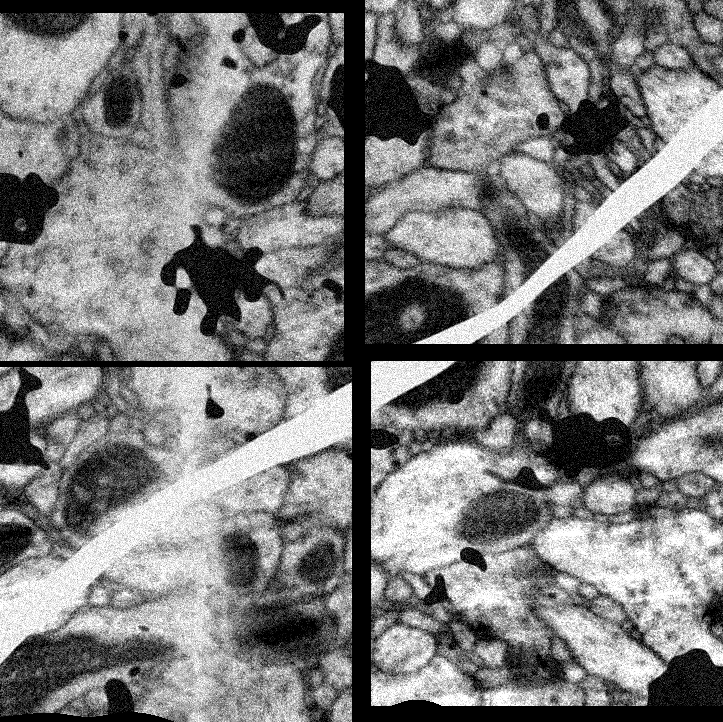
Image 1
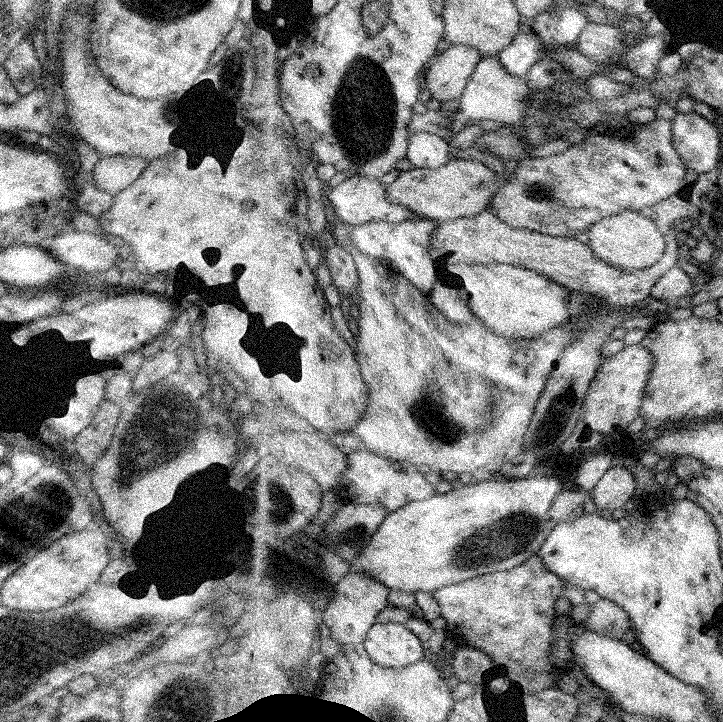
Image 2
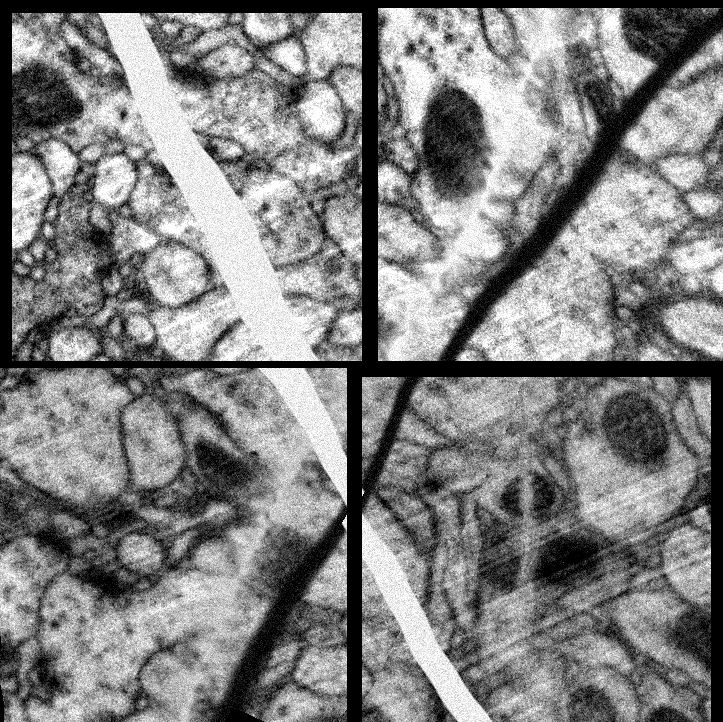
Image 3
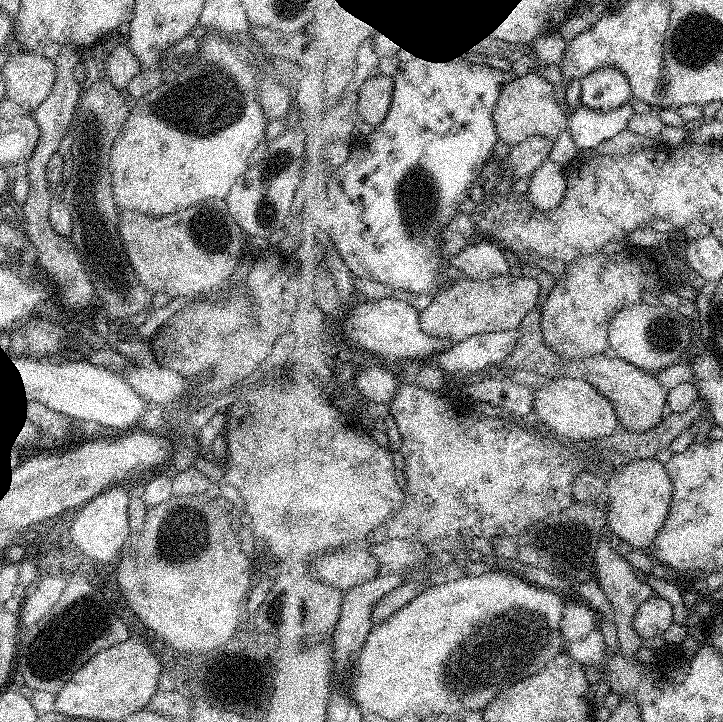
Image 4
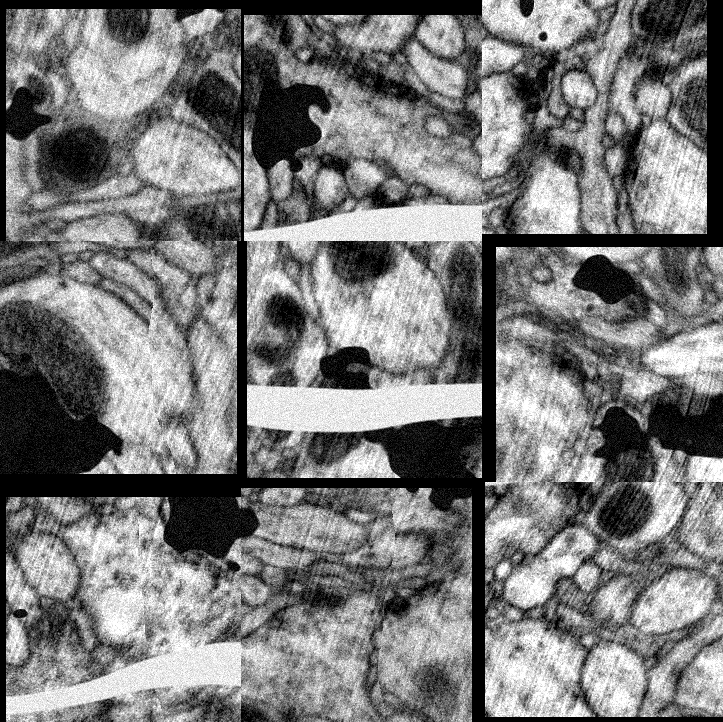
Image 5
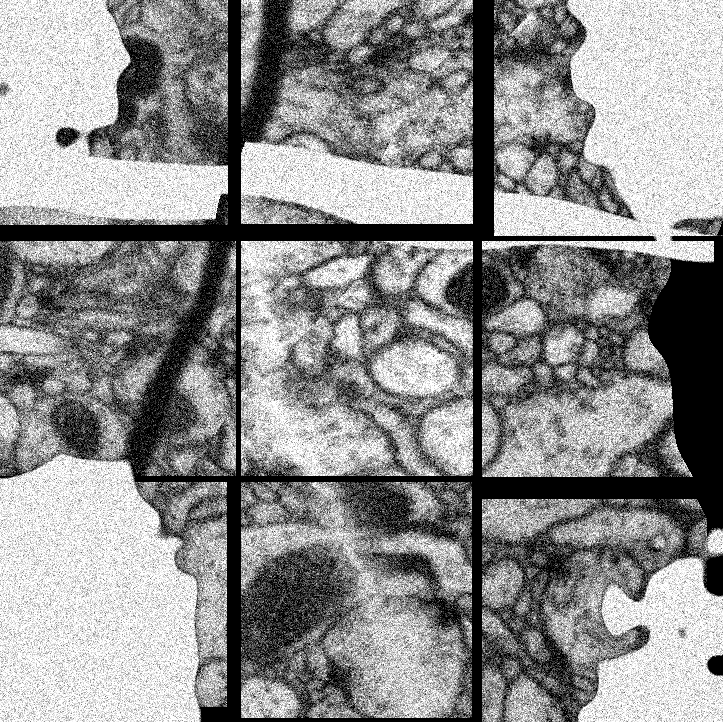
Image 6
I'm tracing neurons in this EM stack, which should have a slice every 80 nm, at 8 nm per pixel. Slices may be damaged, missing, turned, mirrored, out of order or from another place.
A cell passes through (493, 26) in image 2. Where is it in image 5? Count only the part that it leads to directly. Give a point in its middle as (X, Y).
(47, 565)

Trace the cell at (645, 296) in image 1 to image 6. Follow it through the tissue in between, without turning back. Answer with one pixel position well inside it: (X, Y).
(562, 438)

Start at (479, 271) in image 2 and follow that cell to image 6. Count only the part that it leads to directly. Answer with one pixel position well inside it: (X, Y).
(413, 368)

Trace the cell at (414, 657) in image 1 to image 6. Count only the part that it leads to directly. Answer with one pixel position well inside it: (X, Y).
(262, 704)

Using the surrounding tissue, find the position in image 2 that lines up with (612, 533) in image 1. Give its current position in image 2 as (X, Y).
(614, 530)

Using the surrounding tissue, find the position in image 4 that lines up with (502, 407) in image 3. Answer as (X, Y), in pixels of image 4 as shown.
(306, 504)

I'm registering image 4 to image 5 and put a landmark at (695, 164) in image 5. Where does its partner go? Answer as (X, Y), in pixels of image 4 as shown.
(523, 692)

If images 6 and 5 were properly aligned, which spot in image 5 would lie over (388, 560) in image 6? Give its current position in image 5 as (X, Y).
(670, 75)

